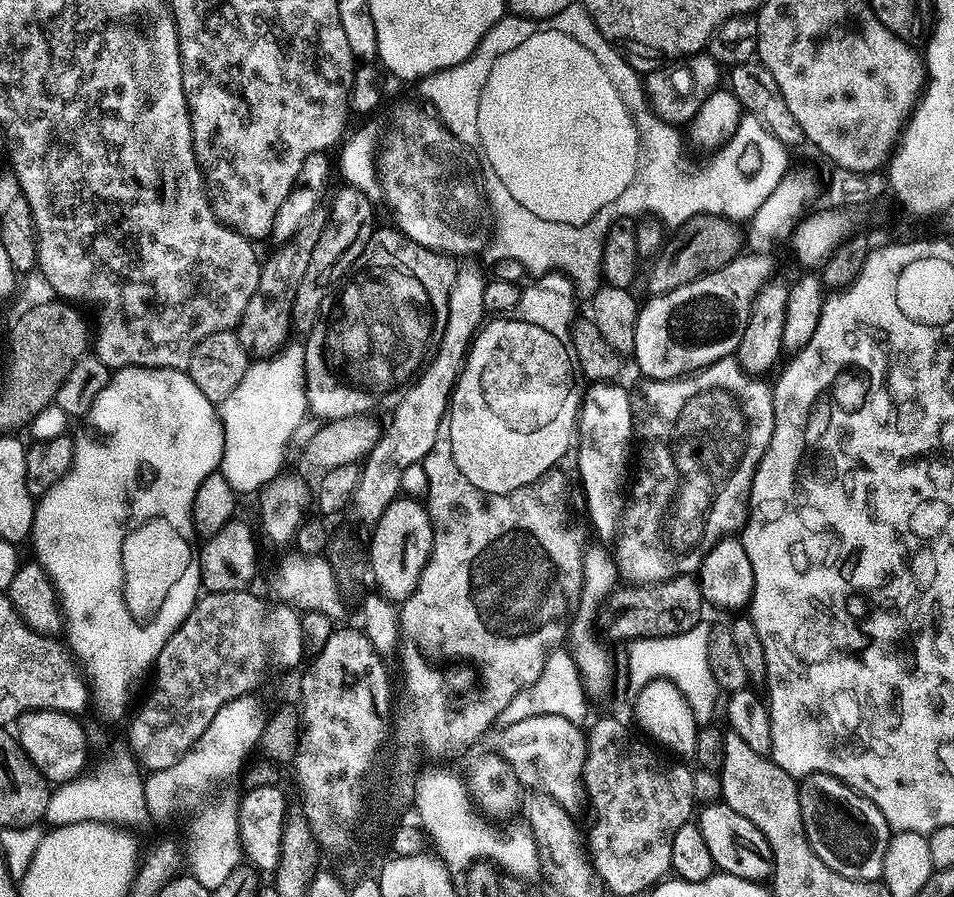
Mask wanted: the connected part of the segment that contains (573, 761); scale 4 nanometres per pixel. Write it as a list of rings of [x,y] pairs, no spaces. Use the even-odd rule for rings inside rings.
[[[542,714],[523,719],[509,728],[499,729],[495,751],[514,770],[521,785],[528,790],[541,790],[555,798],[567,812],[579,814],[586,808],[584,760],[588,742],[583,727],[558,714]]]

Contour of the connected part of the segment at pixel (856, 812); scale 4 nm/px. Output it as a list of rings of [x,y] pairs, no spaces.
[[[814,772],[799,781],[802,826],[808,835],[810,846],[830,870],[851,880],[880,880],[882,858],[886,858],[886,846],[890,829],[882,810],[865,796],[855,792],[846,782],[826,774]]]

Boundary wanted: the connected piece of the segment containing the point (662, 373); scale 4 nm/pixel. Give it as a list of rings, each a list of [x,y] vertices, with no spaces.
[[[741,254],[722,266],[722,270],[714,270],[694,282],[686,282],[686,286],[678,286],[678,290],[652,296],[649,304],[645,303],[641,307],[634,334],[634,359],[640,367],[641,377],[649,380],[678,380],[681,376],[709,368],[714,362],[729,359],[742,342],[756,296],[773,279],[772,258],[768,254]]]

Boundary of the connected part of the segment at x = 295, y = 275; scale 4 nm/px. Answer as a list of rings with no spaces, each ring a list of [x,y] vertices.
[[[322,203],[313,210],[294,230],[288,240],[279,245],[280,248],[269,260],[265,259],[260,265],[260,281],[258,290],[246,302],[246,310],[242,314],[238,325],[238,335],[242,346],[249,357],[267,358],[276,355],[289,343],[288,332],[292,327],[292,303],[294,294],[298,294],[298,282],[302,282],[302,274],[306,274],[306,266],[310,266],[310,254],[314,254],[314,246],[318,246],[318,238],[322,230],[328,225],[329,205]]]

